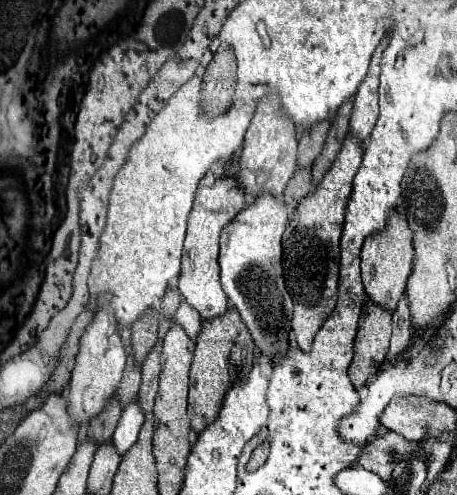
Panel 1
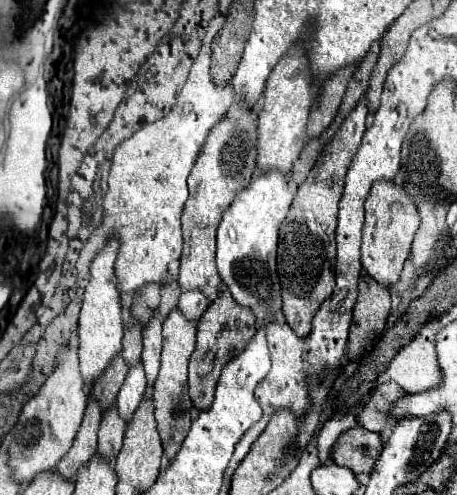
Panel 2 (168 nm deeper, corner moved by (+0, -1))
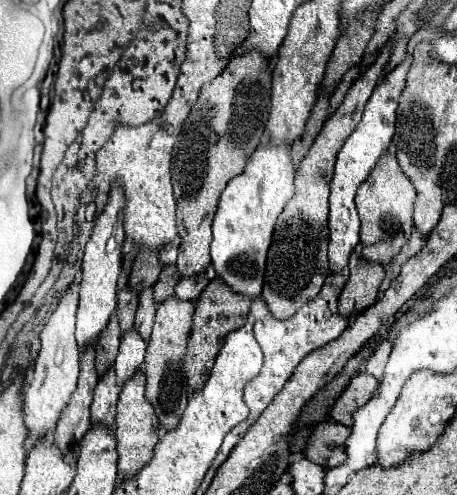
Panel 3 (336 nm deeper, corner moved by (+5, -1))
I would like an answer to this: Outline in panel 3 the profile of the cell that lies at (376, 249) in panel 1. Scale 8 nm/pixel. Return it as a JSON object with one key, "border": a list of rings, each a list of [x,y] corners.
{"border":[[[386,151],[380,157],[376,169],[372,169],[368,179],[360,185],[356,193],[356,207],[362,221],[360,245],[364,259],[376,261],[378,265],[388,265],[398,255],[398,251],[406,245],[406,241],[412,235],[414,201],[416,201],[416,191],[412,183],[400,171],[396,157]]]}

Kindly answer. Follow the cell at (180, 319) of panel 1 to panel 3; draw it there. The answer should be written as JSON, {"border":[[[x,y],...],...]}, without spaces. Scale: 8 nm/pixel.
{"border":[[[202,273],[202,275],[194,275],[194,277],[186,277],[182,279],[178,285],[176,285],[176,299],[180,301],[198,301],[198,297],[202,295],[202,291],[206,289],[208,285],[208,277]]]}

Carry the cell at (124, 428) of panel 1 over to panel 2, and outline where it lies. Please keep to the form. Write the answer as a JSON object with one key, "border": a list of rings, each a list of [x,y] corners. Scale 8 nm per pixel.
{"border":[[[137,363],[129,367],[129,373],[117,393],[117,409],[125,421],[129,421],[139,407],[139,401],[143,399],[145,393],[145,371],[143,365]]]}

